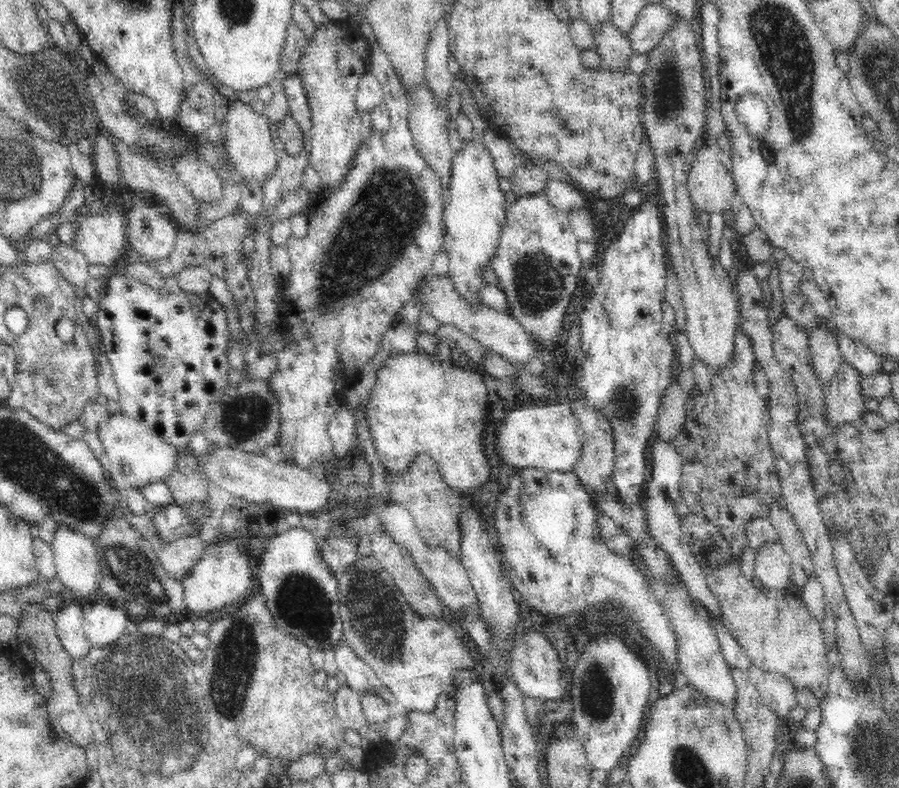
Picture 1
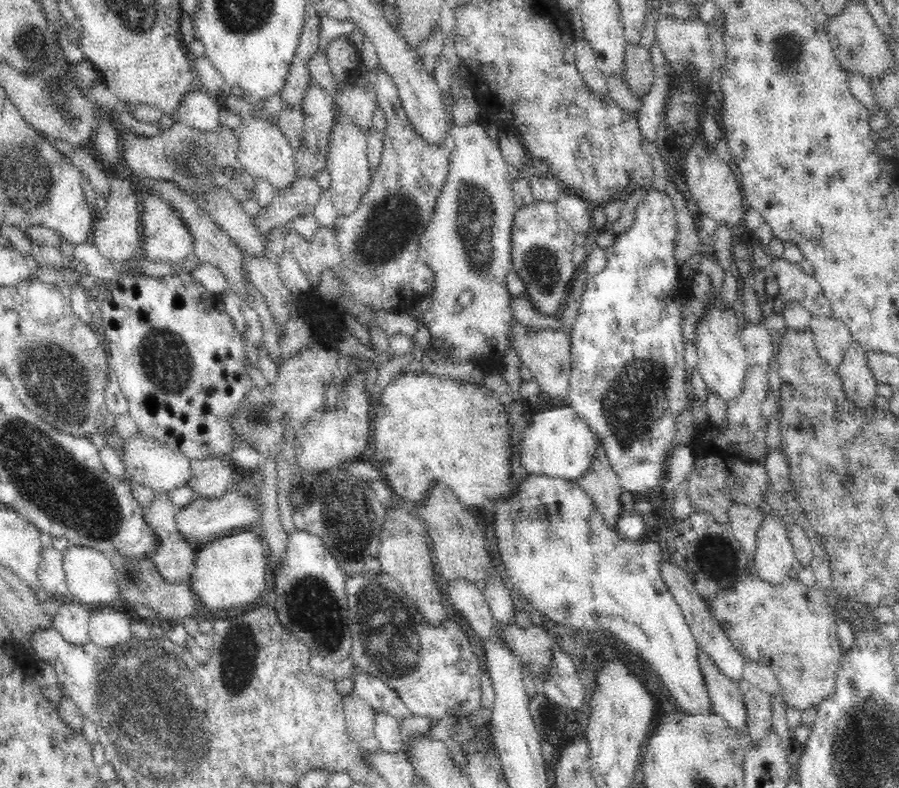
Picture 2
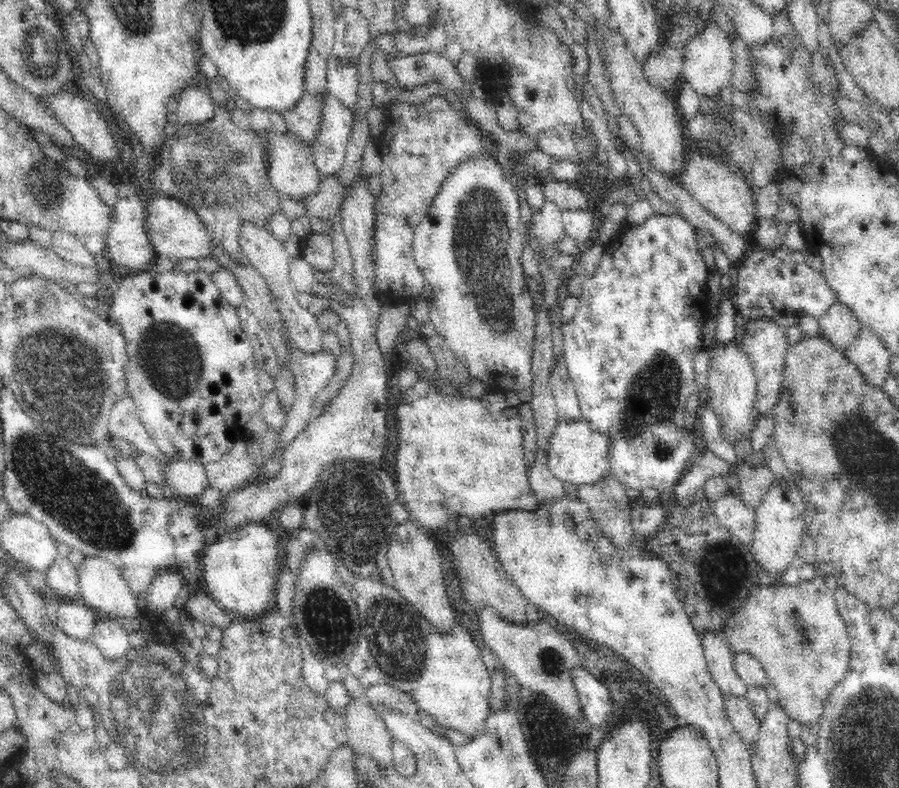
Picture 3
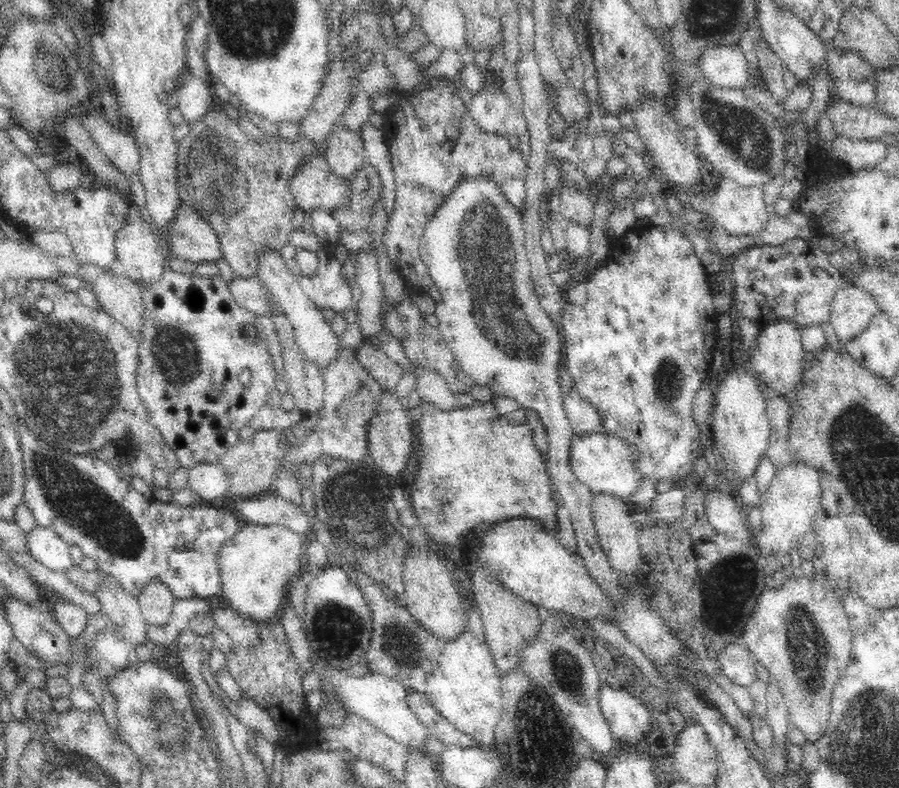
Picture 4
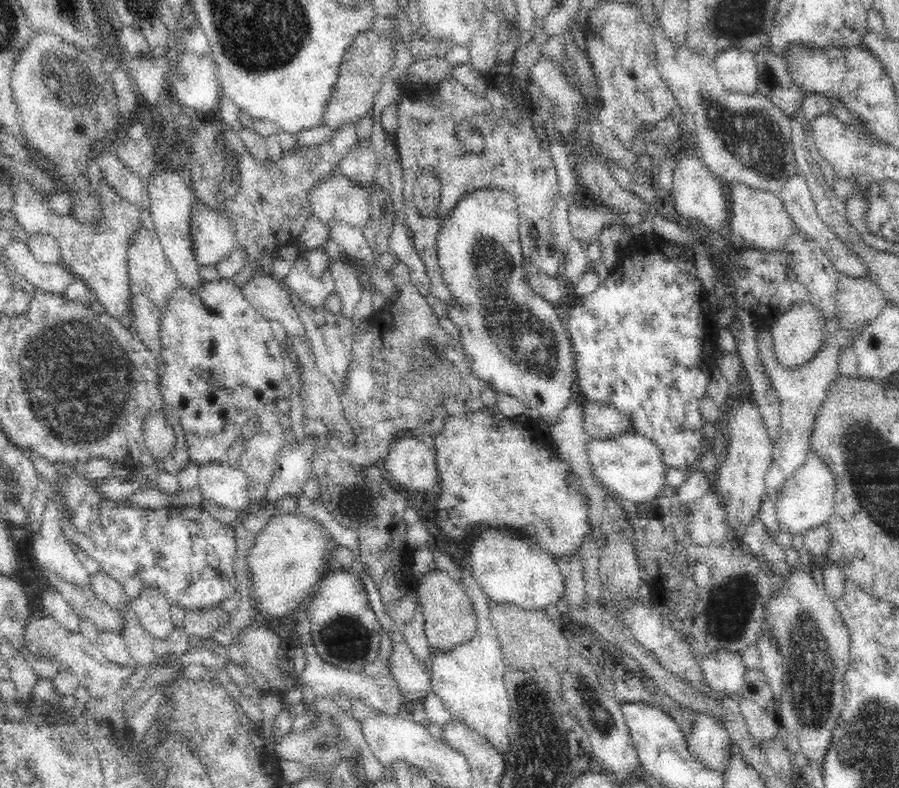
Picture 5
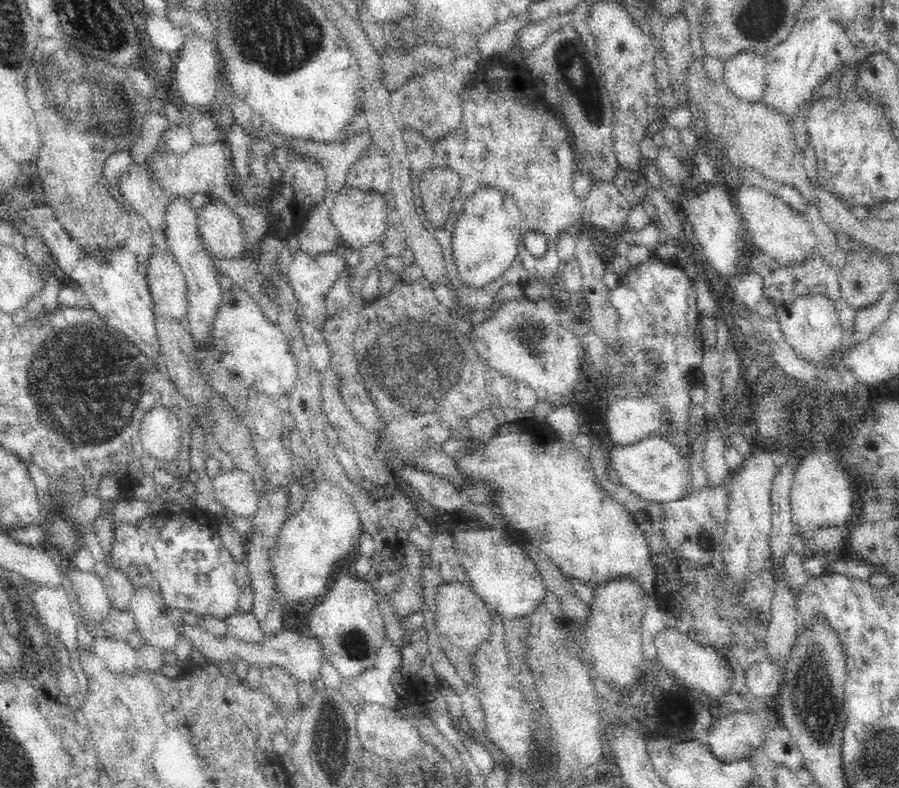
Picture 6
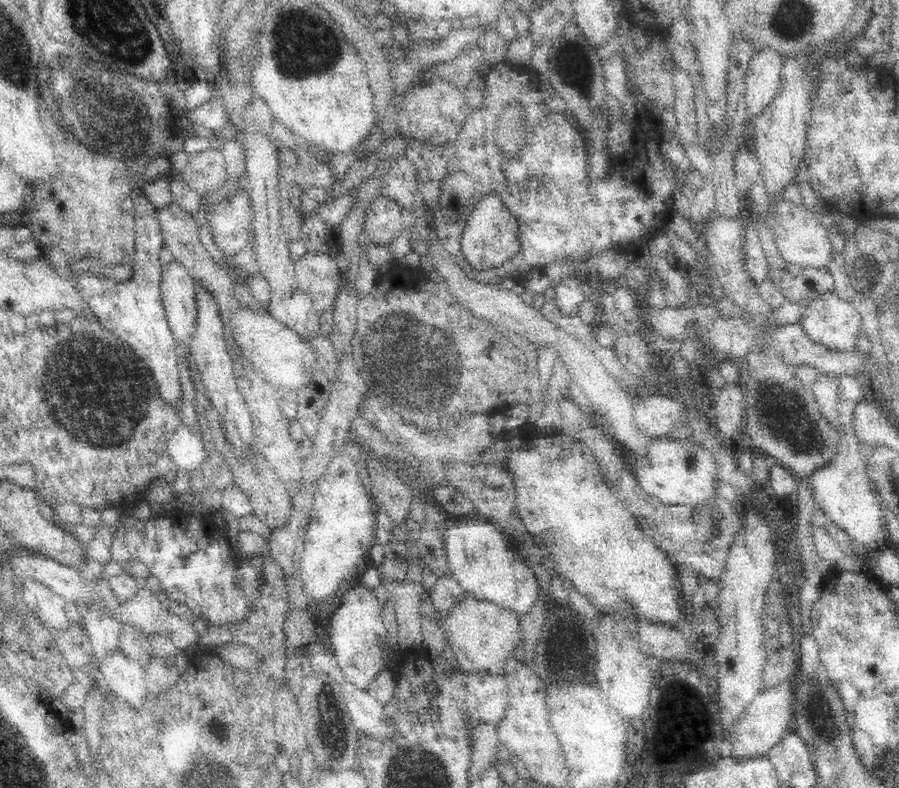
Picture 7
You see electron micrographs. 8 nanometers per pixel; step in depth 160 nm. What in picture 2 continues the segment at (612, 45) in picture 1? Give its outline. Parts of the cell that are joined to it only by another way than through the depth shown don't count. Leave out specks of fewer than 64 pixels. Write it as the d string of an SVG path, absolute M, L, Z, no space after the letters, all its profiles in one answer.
M629 45L626 48L625 83L636 96L644 96L654 86L655 69L652 53L646 46Z

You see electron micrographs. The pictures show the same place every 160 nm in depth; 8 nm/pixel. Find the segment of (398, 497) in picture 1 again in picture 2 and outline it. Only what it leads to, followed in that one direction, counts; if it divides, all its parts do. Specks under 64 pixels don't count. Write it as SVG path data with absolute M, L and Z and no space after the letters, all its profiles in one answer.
M436 485L430 490L430 496L422 506L416 506L413 511L424 523L431 538L434 560L441 572L441 582L458 582L467 580L475 584L481 591L489 586L490 578L494 578L496 564L486 550L484 530L480 528L478 520L458 500L458 497L444 485Z

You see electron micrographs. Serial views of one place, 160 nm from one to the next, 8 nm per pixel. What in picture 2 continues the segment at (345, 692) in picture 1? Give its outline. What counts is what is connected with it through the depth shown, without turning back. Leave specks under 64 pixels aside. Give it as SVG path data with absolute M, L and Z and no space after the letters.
M354 692L343 696L343 709L346 728L356 745L366 753L382 751L381 742L374 732L377 712Z

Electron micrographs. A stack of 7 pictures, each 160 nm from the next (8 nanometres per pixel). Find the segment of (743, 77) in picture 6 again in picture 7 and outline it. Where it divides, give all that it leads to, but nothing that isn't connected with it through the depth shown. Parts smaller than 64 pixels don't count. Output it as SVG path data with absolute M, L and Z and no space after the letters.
M755 52L751 59L752 66L748 72L748 118L754 120L757 115L770 106L774 96L780 94L782 66L784 57L781 54L764 56L764 52Z

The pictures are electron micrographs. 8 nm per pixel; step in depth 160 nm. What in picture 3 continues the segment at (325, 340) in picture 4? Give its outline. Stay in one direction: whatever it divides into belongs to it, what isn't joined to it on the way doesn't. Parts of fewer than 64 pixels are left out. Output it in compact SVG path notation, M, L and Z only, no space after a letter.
M246 222L240 230L240 246L246 255L247 263L254 267L267 281L271 295L279 307L279 313L285 320L285 326L290 335L293 336L295 347L306 354L316 354L323 351L324 328L319 326L317 317L312 312L308 312L306 308L300 306L300 302L296 298L298 292L290 279L289 264L292 261L292 256L286 250L283 242L280 242L266 227L258 228Z

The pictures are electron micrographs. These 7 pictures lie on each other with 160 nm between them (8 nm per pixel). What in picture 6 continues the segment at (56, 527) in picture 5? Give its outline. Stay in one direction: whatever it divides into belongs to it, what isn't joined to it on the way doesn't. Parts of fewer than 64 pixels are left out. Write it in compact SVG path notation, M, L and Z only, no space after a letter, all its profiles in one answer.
M64 559L66 563L66 574L69 576L73 584L73 590L78 595L78 602L85 612L88 612L87 617L99 625L100 622L108 620L108 612L110 612L110 600L105 593L103 586L103 578L95 572L83 572L75 566L75 561L72 559Z

